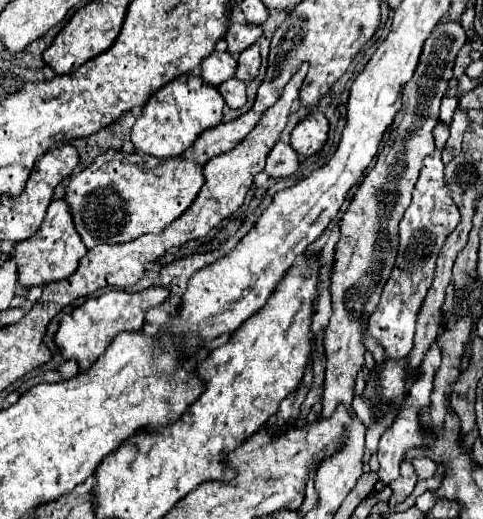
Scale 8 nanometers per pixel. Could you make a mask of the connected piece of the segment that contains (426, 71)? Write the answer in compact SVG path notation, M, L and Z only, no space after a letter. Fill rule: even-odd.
M459 21L439 23L429 35L419 65L411 81L403 87L403 107L397 113L389 139L377 157L373 171L367 173L361 187L357 189L349 209L339 223L339 241L335 245L335 263L331 275L331 295L333 295L333 315L325 327L325 393L323 393L323 417L333 415L339 403L351 407L353 385L357 371L363 367L363 333L367 329L367 319L375 311L383 283L387 283L399 243L399 221L405 209L411 205L411 193L419 179L423 159L435 151L433 127L439 123L441 97L447 91L447 83L453 77L453 63L459 49L467 43L465 29Z

